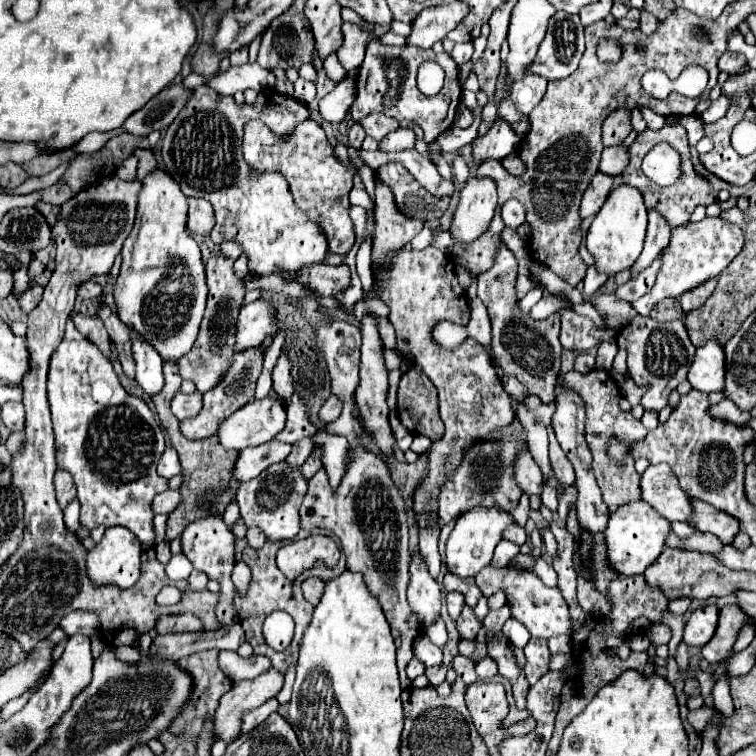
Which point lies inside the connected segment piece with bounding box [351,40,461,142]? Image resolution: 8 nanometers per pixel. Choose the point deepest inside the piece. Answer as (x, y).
(387, 82)

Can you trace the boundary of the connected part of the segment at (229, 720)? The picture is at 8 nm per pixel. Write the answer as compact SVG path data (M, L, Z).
M275 668L267 670L261 678L235 682L233 688L221 698L213 718L213 736L223 742L233 742L239 736L239 718L261 706L265 700L279 694L283 686L283 674Z

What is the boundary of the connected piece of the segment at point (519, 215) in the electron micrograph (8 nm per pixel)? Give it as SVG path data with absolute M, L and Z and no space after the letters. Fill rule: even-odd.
M511 198L509 202L503 204L501 217L505 227L516 230L523 222L525 222L526 211L525 208L521 206L521 202L517 202L517 200Z

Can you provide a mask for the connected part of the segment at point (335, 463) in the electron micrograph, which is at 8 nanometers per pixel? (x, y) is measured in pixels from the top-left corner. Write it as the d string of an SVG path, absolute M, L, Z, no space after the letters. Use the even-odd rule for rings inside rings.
M323 430L319 434L315 434L315 446L323 448L321 454L321 462L327 468L331 486L337 488L341 476L343 476L343 460L345 460L345 452L347 452L347 440L343 436L329 436Z

